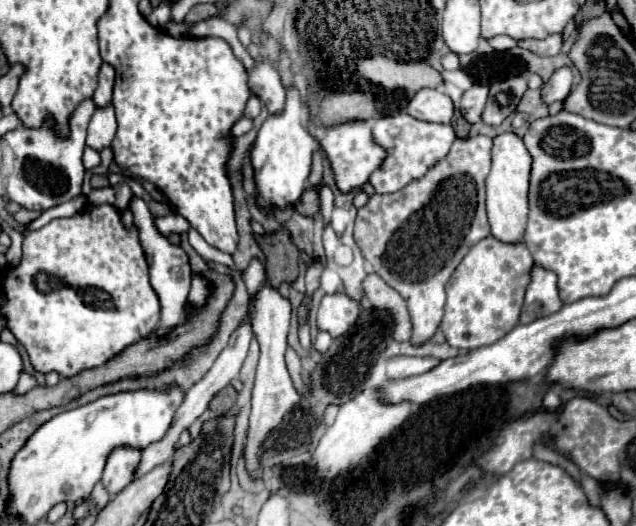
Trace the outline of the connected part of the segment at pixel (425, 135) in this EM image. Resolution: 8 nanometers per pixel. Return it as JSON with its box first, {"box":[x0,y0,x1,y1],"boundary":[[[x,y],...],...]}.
{"box":[369,112,455,194],"boundary":[[[405,112],[373,120],[371,132],[373,132],[373,140],[379,146],[383,146],[387,152],[381,166],[369,178],[375,192],[383,192],[383,194],[397,192],[399,188],[407,186],[411,180],[417,180],[419,176],[423,176],[433,164],[437,164],[443,156],[447,156],[455,140],[455,132],[451,124],[433,124],[433,122],[415,120]]]}

